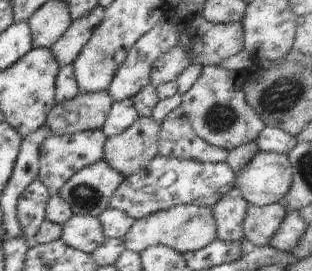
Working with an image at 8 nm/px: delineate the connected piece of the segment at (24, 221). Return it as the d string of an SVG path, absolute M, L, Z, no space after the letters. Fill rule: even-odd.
M36 179L24 189L18 201L16 216L27 245L36 246L35 235L38 233L42 222L46 220L46 204L52 191L40 180Z

